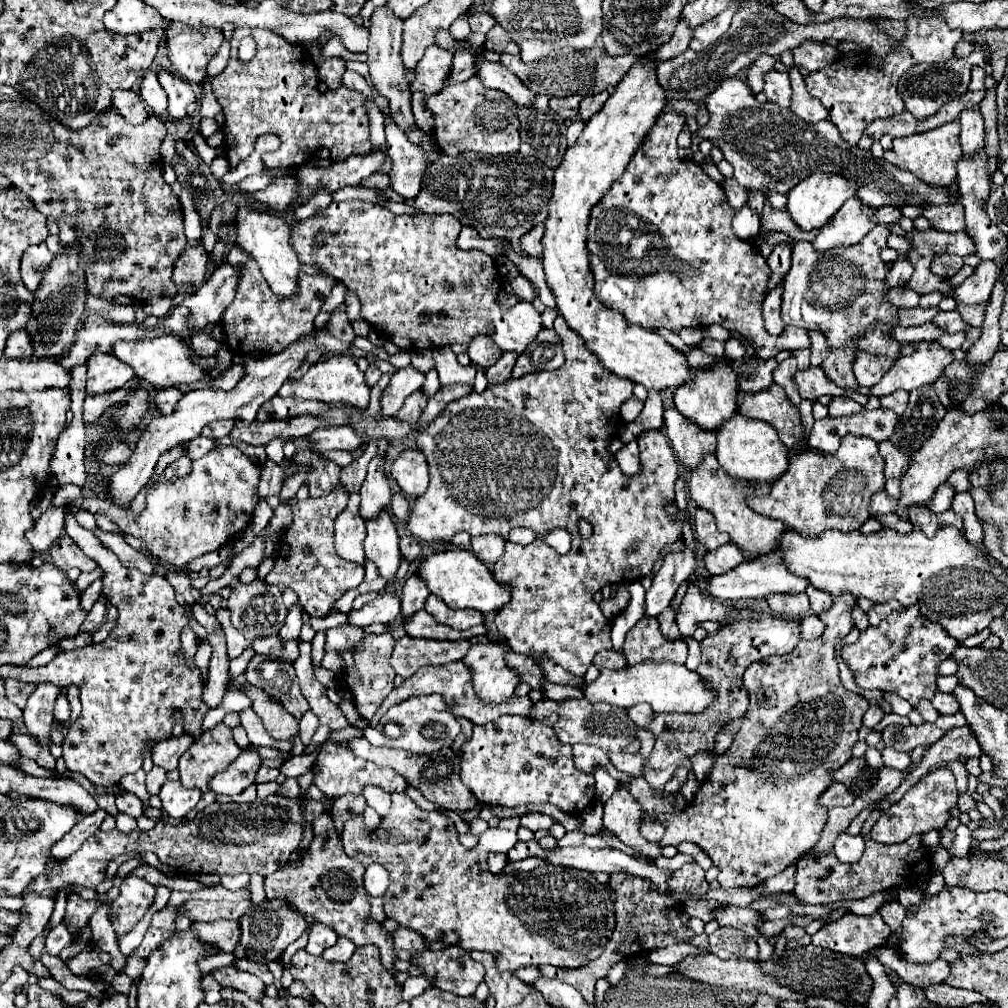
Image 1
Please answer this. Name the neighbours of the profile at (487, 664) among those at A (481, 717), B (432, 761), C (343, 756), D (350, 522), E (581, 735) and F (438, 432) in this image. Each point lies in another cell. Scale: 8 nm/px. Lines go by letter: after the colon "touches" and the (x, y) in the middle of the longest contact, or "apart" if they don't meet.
A: touches (474, 688)
B: apart
C: apart
D: apart
E: apart
F: touches (505, 642)

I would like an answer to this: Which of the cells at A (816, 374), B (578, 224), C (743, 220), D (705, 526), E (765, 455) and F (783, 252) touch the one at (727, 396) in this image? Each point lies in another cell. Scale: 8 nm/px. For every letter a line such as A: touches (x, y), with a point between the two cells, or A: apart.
A: apart
B: touches (685, 381)
C: apart
D: apart
E: touches (725, 421)
F: apart

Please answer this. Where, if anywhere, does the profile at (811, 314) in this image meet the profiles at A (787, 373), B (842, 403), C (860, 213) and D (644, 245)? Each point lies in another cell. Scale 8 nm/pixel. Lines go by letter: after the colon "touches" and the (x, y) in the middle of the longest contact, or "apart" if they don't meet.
A: apart
B: apart
C: touches (842, 246)
D: touches (796, 327)

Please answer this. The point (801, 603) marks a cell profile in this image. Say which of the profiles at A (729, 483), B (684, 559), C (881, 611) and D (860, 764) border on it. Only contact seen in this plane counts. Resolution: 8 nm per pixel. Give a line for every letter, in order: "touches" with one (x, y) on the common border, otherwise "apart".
A: apart
B: apart
C: apart
D: apart

